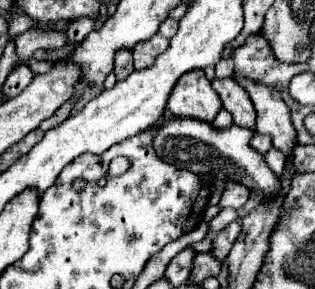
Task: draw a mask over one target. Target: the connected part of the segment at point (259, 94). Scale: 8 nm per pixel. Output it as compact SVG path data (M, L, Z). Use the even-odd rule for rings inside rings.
M238 78L256 108L256 132L268 134L272 138L272 146L280 150L286 156L286 162L292 162L292 150L296 148L296 128L290 120L290 110L284 104L278 90L272 86L262 86L258 82L250 82L244 78Z

